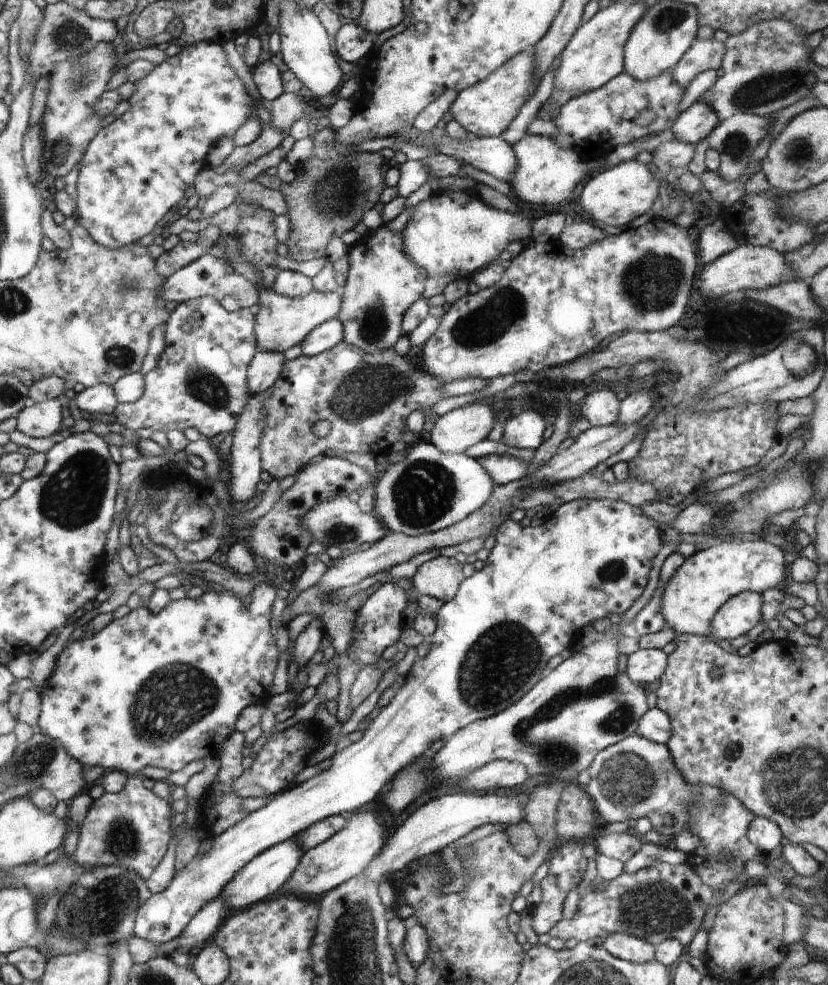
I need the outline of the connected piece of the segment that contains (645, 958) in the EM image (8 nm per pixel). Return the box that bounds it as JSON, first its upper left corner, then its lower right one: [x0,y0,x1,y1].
[604,933,655,963]

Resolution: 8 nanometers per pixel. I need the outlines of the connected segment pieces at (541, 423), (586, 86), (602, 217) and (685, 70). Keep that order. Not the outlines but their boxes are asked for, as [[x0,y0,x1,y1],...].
[[503,406,545,450],[554,1,645,92],[579,161,661,226],[673,38,725,88]]

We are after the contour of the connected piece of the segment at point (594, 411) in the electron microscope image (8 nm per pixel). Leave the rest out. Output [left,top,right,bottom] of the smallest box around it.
[580,390,621,427]

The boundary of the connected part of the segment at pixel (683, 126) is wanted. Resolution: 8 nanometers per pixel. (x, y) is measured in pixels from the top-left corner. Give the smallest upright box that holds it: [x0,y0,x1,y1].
[670,100,719,146]

